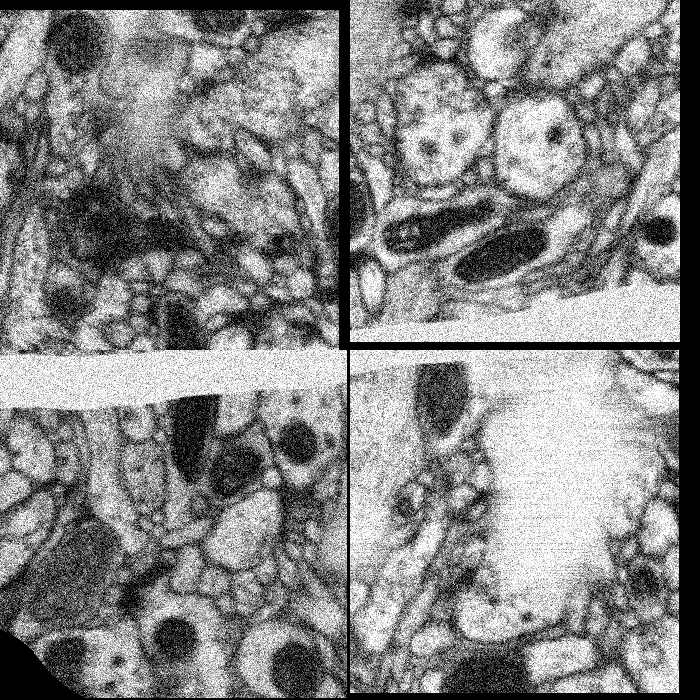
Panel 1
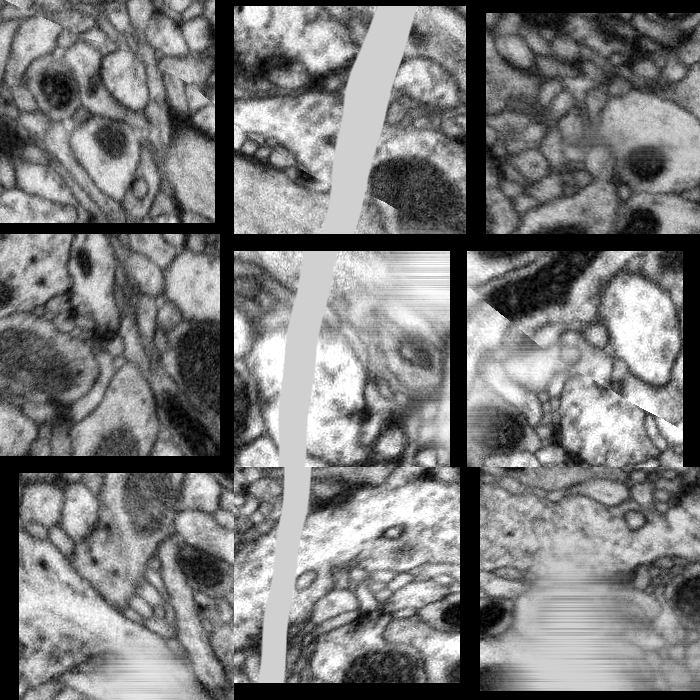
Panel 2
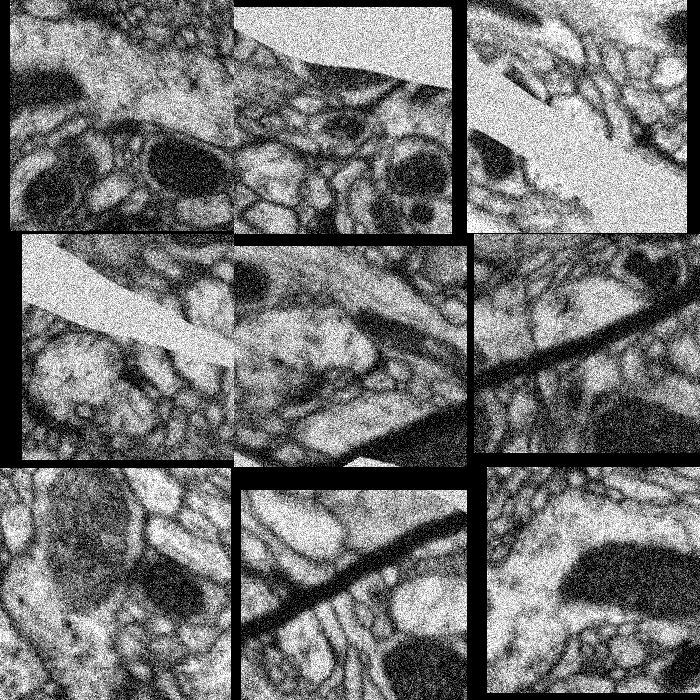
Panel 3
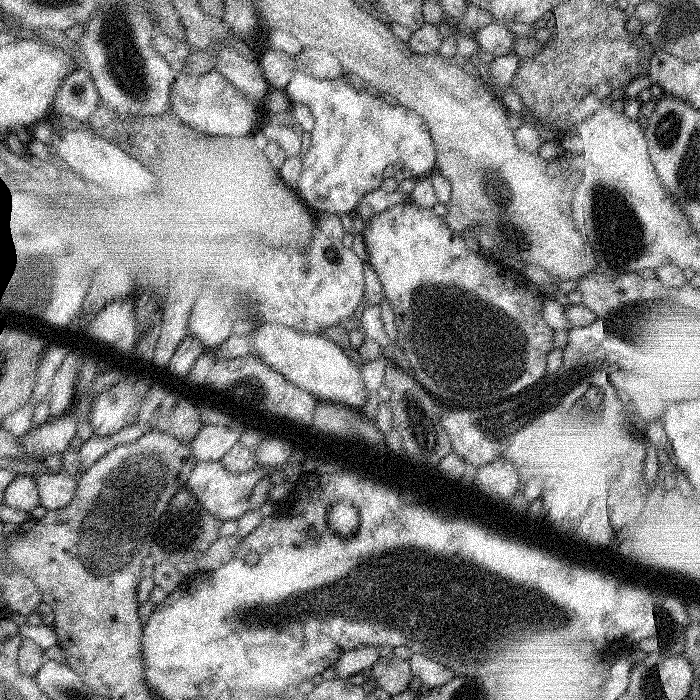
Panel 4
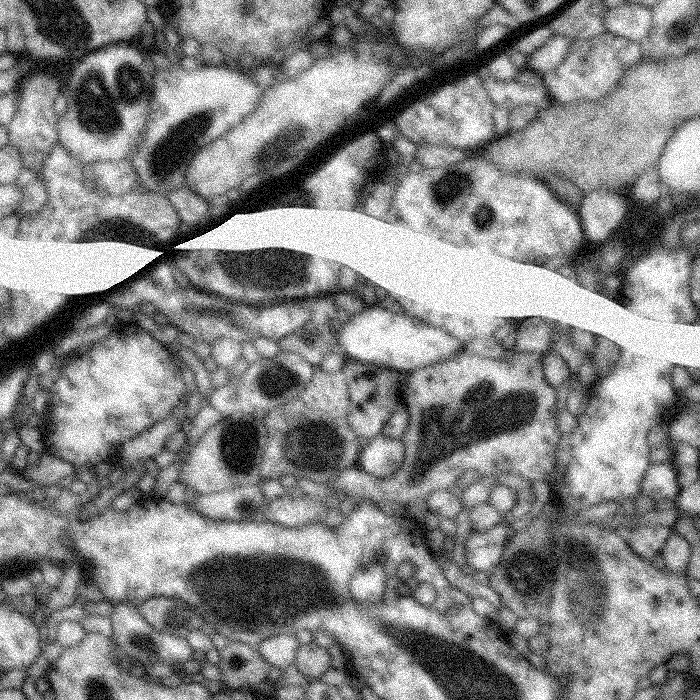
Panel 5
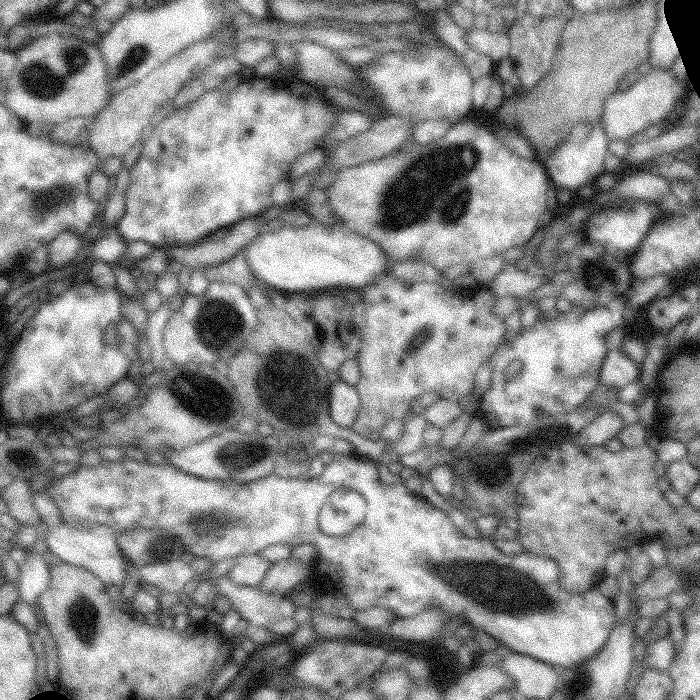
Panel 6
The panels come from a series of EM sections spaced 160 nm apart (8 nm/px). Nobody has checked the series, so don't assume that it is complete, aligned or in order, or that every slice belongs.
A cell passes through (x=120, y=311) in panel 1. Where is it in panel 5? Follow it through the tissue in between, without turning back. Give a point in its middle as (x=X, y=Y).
(x=482, y=550)

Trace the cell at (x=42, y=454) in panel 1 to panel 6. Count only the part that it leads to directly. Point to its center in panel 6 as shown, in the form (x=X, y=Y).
(x=604, y=426)

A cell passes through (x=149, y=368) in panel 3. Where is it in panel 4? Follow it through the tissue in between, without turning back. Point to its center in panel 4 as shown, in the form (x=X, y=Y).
(x=648, y=404)

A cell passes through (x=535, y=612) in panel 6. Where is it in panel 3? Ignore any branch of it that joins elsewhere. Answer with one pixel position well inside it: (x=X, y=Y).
(x=586, y=561)

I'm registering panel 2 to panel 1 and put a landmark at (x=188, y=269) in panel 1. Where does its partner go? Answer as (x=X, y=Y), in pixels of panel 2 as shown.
(x=329, y=500)

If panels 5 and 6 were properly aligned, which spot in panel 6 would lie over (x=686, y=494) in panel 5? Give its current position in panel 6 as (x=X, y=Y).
(x=638, y=390)

